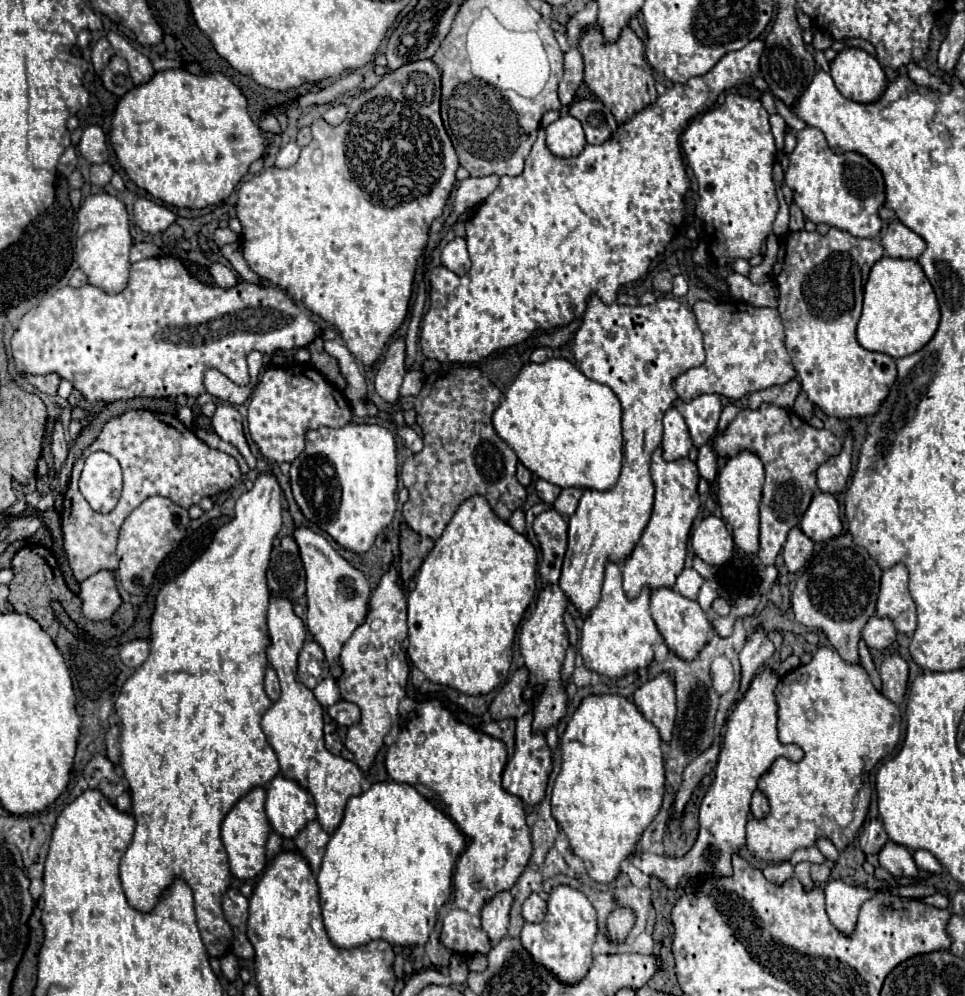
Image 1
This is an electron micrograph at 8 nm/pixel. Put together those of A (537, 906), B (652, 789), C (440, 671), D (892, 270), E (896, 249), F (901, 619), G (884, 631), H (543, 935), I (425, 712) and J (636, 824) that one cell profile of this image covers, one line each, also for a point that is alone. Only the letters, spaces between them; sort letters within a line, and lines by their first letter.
A
B J
C
D
E
F
G
H
I

